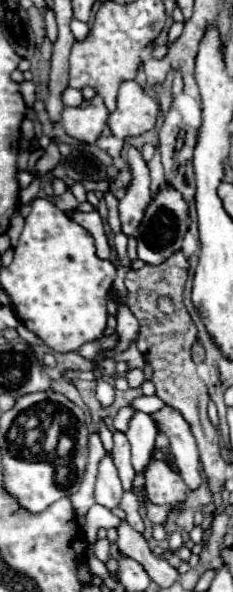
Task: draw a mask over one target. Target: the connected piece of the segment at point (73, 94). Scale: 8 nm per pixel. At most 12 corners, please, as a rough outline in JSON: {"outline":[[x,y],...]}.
{"outline":[[75,88],[63,90],[65,106],[79,106],[83,96]]}

